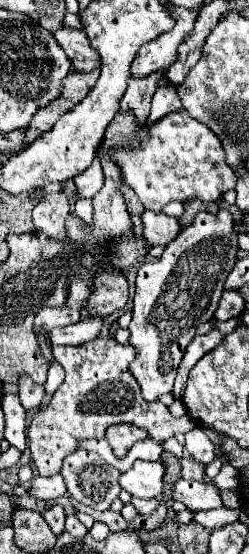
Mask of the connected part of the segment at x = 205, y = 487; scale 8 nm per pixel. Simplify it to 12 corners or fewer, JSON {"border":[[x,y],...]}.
{"border":[[178,480],[174,500],[190,510],[222,508],[214,484]]}

